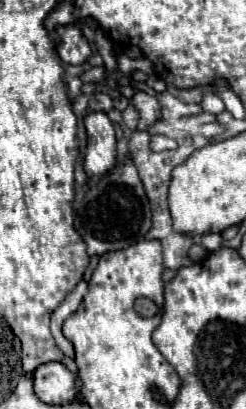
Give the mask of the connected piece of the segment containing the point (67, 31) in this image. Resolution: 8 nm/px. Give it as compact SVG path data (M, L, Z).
M75 24L57 26L59 42L57 42L57 54L67 64L83 64L91 56L91 48L87 38L81 34L81 30Z

